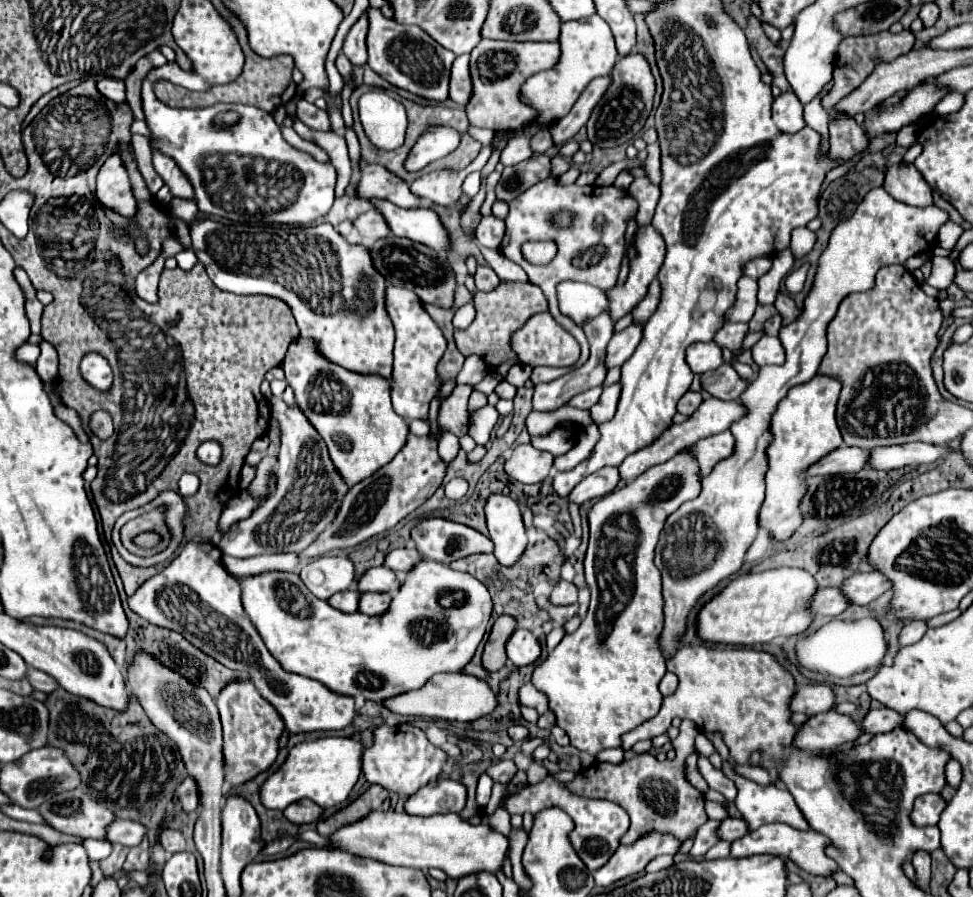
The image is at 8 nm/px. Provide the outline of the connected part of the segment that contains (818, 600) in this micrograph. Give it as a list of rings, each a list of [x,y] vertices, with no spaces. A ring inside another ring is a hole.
[[[829,587],[819,589],[811,601],[811,609],[815,615],[839,615],[843,613],[851,603],[847,603],[847,597],[843,595],[841,587]]]

